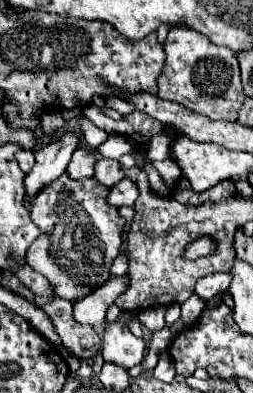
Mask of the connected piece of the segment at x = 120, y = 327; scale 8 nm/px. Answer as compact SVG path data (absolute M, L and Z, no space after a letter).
M122 313L114 323L106 325L104 343L102 343L102 357L106 363L120 365L124 369L132 369L142 365L144 361L144 341L140 337L134 337L126 321L130 319L130 313Z

